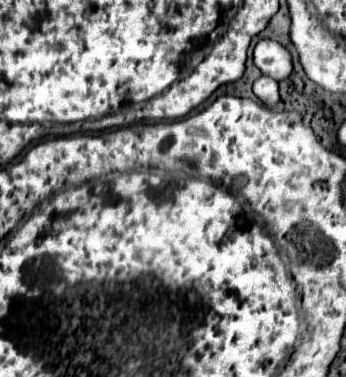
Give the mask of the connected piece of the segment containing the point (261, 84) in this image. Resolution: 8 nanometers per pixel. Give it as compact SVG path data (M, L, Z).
M262 75L260 79L254 81L254 93L268 107L274 107L278 103L278 99L280 99L278 83L272 77L268 77L268 75Z

